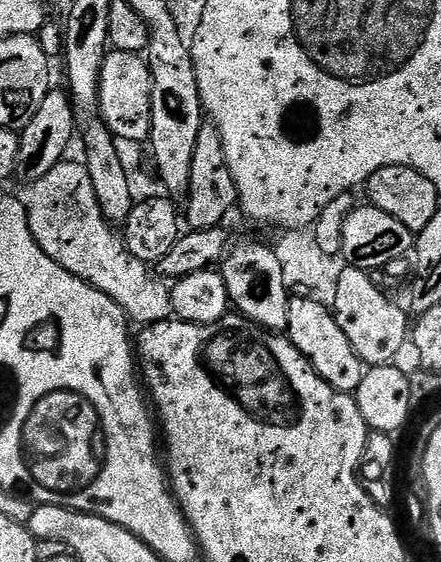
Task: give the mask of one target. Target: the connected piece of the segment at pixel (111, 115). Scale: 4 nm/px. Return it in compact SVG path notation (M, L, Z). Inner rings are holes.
M116 51L105 54L103 71L99 79L99 103L101 118L113 132L114 138L122 142L123 140L148 142L151 131L152 90L153 76L149 70L148 60L142 54Z

